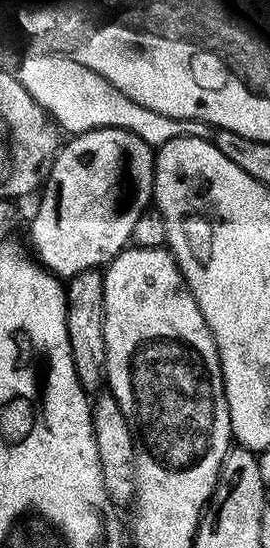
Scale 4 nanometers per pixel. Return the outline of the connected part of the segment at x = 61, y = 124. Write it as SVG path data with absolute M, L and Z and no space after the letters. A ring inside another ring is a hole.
M62 52L54 53L25 55L19 62L17 77L19 83L29 92L29 96L37 100L37 104L41 104L55 119L60 131L74 136L97 128L121 128L141 136L141 140L145 140L145 144L152 148L161 147L171 139L182 137L207 141L214 137L215 128L209 123L163 116L153 112L153 108L141 108L141 104L129 100L125 92L113 88L113 84L109 84L105 76L97 76L97 72L85 68L85 64L77 64L77 60Z

